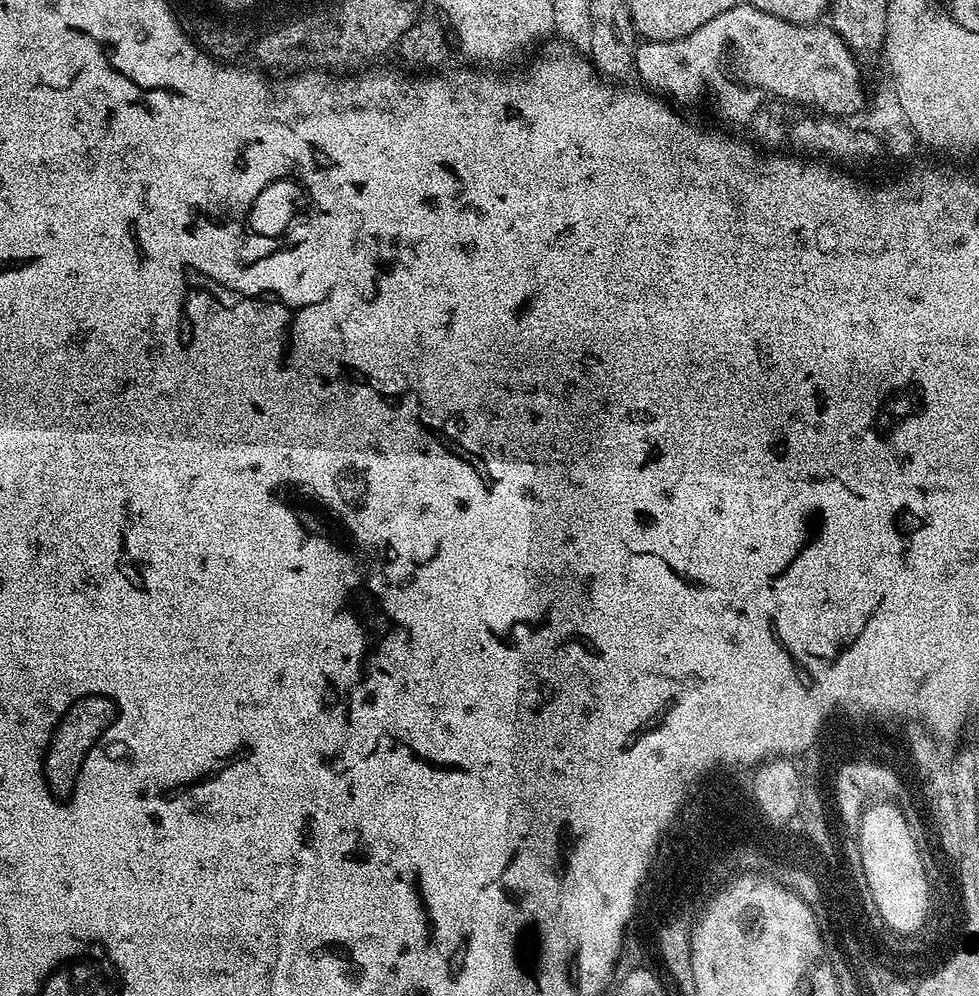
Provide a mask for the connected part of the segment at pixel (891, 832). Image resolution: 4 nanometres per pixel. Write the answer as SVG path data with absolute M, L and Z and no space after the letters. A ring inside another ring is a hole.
M877 802L869 805L861 816L858 832L862 870L865 871L870 894L888 929L903 937L908 928L916 928L916 924L924 920L924 904L932 901L932 894L929 888L924 888L924 872L920 872L920 860L916 860L919 848L909 835L900 804Z

